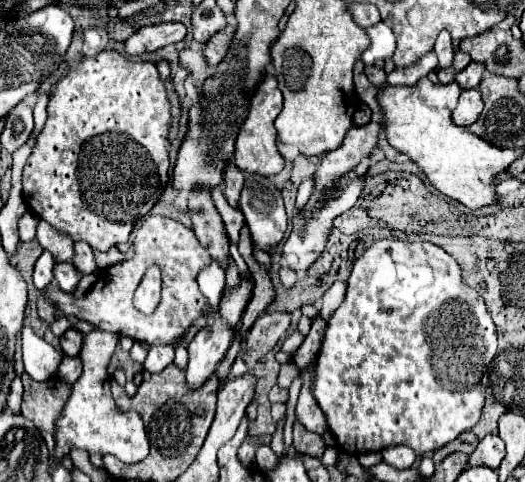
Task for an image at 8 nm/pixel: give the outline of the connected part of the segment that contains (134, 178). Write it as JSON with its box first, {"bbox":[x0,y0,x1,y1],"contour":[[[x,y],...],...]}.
{"bbox":[23,51,171,251],"contour":[[[101,51],[95,57],[83,57],[75,69],[71,69],[53,89],[51,97],[49,97],[49,105],[47,105],[47,121],[43,131],[37,135],[33,151],[25,163],[23,169],[23,199],[27,203],[27,207],[39,217],[45,219],[51,227],[71,235],[73,241],[85,241],[89,243],[93,249],[99,251],[107,251],[109,247],[117,245],[117,243],[125,243],[135,227],[135,223],[145,217],[151,207],[155,205],[155,201],[159,199],[159,195],[163,193],[163,189],[169,185],[169,153],[167,153],[167,131],[169,131],[169,121],[171,121],[171,113],[169,113],[169,99],[165,93],[165,85],[159,77],[159,71],[153,63],[147,61],[137,61],[137,59],[129,59],[123,57],[119,51]]]}

